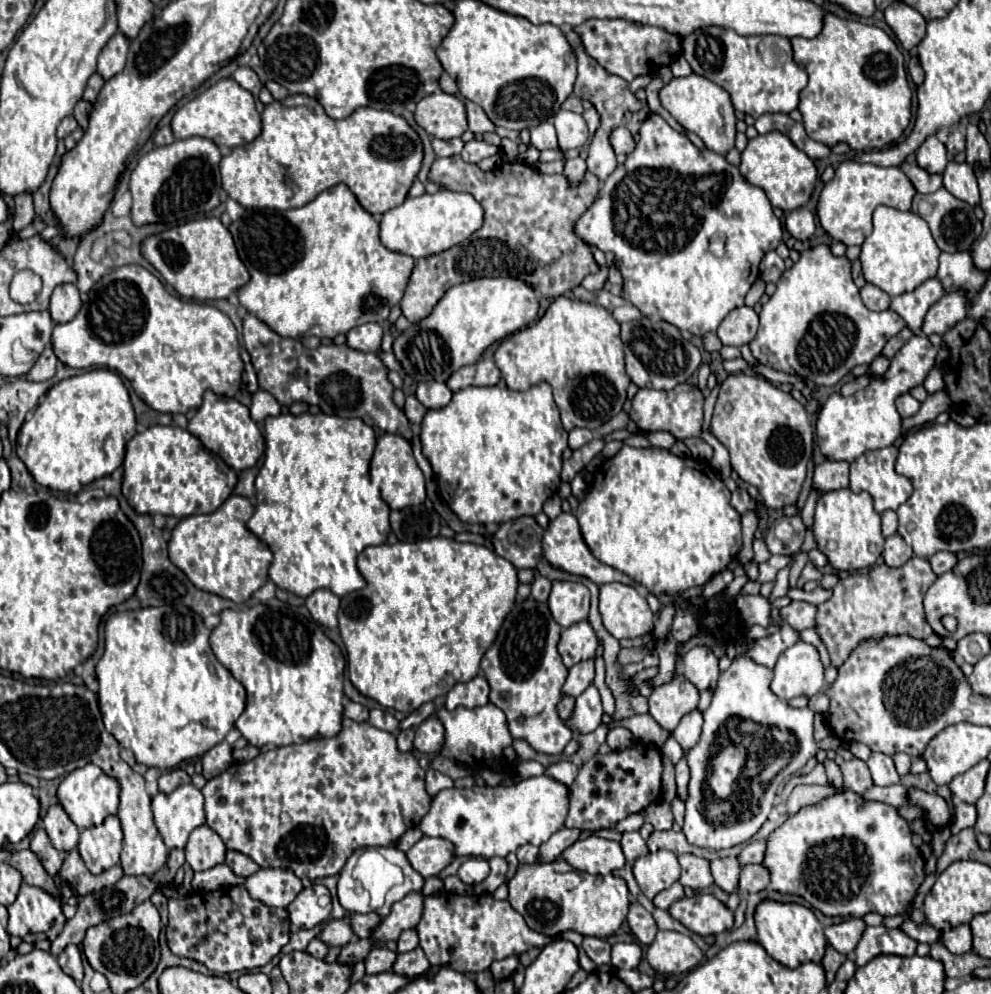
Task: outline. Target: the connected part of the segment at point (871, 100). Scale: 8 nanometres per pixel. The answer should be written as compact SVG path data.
M828 15L824 19L824 29L820 37L790 39L794 47L794 61L798 61L810 81L800 93L800 113L804 117L804 129L808 137L820 141L828 147L836 143L846 143L854 151L872 151L884 149L890 143L902 139L904 129L910 125L912 117L912 91L908 87L904 59L896 43L878 27L858 23L854 19L842 19Z

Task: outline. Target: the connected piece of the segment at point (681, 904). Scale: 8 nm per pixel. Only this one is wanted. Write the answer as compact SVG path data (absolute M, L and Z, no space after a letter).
M696 895L676 901L668 913L696 935L720 935L734 925L734 911L730 911L714 895Z

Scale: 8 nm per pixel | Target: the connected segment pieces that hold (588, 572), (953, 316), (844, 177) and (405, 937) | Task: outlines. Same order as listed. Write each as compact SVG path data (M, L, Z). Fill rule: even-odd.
M560 513L556 519L552 519L544 531L544 537L542 537L542 553L544 553L544 559L548 565L556 567L556 569L562 569L566 573L572 573L572 575L582 575L582 577L588 577L590 581L594 581L596 585L604 585L604 583L612 583L612 581L620 581L620 583L630 583L630 585L636 585L630 577L626 577L624 573L600 563L588 549L588 545L584 543L582 539L582 533L580 533L580 525L576 521L576 517L572 513Z
M964 289L946 293L940 301L936 301L928 309L924 323L922 323L922 333L944 335L948 329L952 329L958 321L966 317L966 301L968 301L968 295Z
M844 161L838 169L832 181L828 181L820 193L818 199L818 219L820 225L826 229L826 233L844 243L844 245L862 245L862 241L870 235L872 231L872 211L878 205L888 205L894 207L898 211L910 211L912 207L912 199L916 195L916 189L912 185L912 181L908 179L908 175L900 169L900 167L878 167L878 165L868 165L868 163L854 163L854 161Z
M408 929L408 931L402 931L400 937L398 937L398 953L406 953L406 951L412 951L418 947L418 933L414 929Z

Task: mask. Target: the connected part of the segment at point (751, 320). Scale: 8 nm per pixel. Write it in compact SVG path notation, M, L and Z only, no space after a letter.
M736 307L718 327L718 337L724 345L742 347L754 339L758 331L758 313L752 307Z

